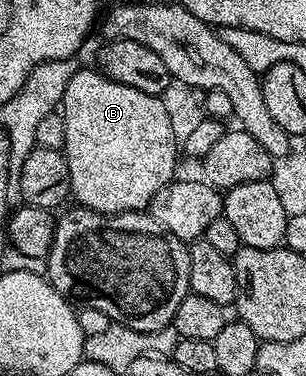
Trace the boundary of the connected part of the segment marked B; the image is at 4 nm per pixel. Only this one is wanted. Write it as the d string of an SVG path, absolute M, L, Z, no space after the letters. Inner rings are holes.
M82 66L75 74L75 78L71 78L71 82L67 82L67 90L63 90L63 98L59 109L63 122L67 126L67 138L65 139L63 151L67 158L67 170L71 170L69 191L72 199L80 207L89 208L92 212L103 212L106 216L116 216L119 212L139 212L148 209L151 198L155 198L155 194L159 194L159 190L163 190L163 186L167 186L169 181L174 179L176 173L173 171L177 168L179 140L178 137L177 140L173 137L173 120L169 117L169 108L164 104L166 101L162 97L143 94L143 90L135 90L131 86L123 86L119 82L112 80L110 76L106 76L104 72L96 67L93 68Z

